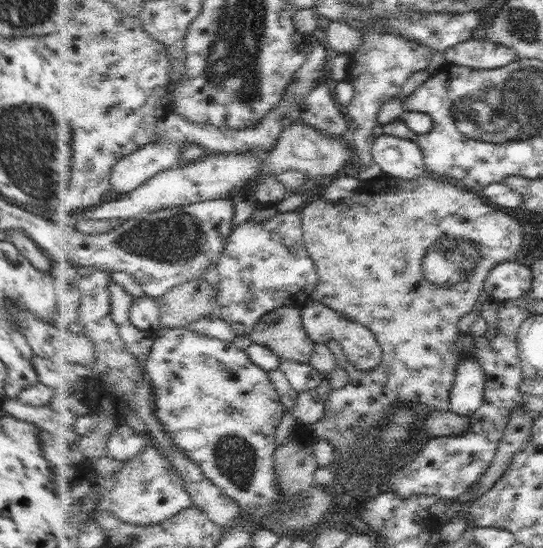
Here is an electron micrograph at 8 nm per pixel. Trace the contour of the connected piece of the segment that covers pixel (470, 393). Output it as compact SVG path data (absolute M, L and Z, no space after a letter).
M477 357L463 360L452 390L452 410L464 416L477 413L486 402L487 373Z

